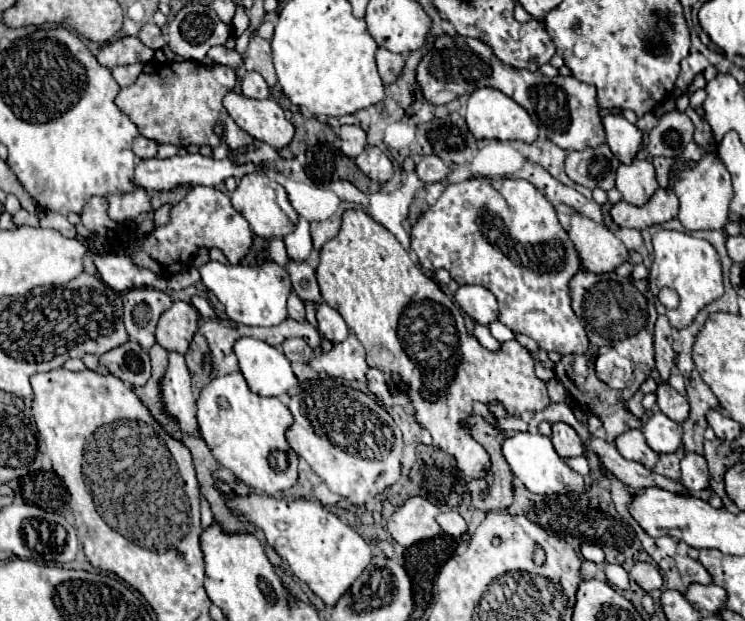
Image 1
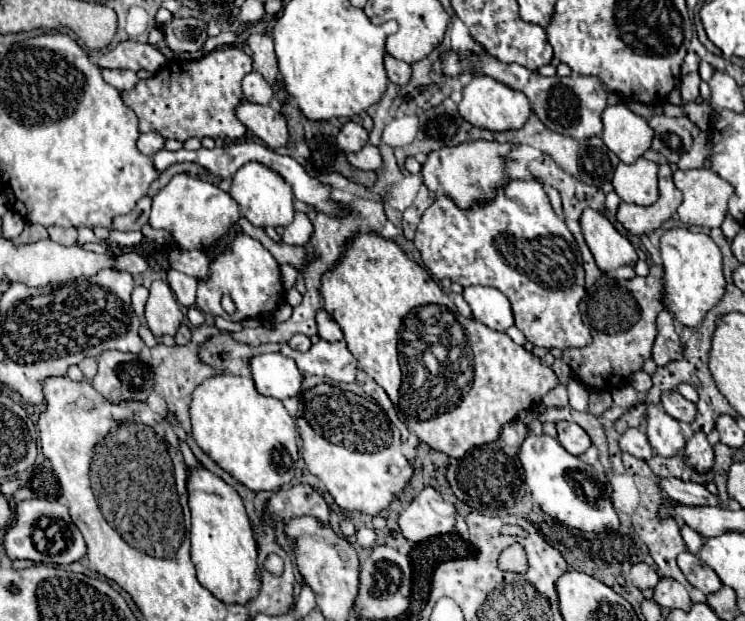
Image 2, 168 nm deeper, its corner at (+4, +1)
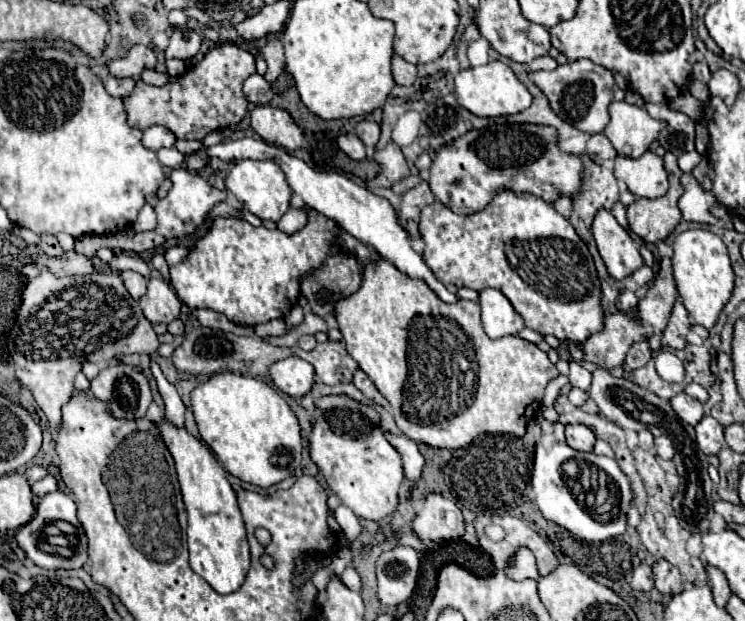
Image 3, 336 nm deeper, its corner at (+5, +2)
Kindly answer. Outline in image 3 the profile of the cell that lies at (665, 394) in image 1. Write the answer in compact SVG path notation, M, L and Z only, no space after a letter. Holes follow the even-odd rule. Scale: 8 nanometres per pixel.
M684 392L676 394L674 398L670 398L670 406L674 408L674 412L676 412L684 422L688 422L688 424L692 424L692 426L698 424L698 422L702 420L702 416L704 416L700 402L698 402L696 398L690 398L690 396L684 394Z

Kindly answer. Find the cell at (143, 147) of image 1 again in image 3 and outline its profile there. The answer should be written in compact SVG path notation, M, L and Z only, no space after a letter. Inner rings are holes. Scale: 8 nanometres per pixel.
M150 126L148 130L144 130L144 138L142 138L142 144L148 148L148 150L160 150L160 148L172 148L176 142L176 136L164 128L164 126Z

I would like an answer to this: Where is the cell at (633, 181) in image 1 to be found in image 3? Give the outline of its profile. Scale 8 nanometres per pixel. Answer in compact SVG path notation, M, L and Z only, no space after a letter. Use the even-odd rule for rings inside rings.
M644 152L640 158L616 156L614 176L622 180L634 196L640 198L660 198L668 190L668 178L662 166L662 158L654 152Z

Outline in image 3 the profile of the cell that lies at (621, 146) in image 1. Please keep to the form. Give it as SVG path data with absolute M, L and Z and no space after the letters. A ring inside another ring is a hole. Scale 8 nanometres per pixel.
M612 102L608 114L610 124L604 128L604 134L616 152L628 158L642 156L648 150L650 142L654 142L658 138L658 132L666 126L660 120L650 118L644 108L626 102Z

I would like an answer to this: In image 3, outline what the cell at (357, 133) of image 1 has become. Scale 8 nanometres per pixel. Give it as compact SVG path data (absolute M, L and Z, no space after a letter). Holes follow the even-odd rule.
M360 120L354 128L354 134L364 142L364 146L374 146L380 136L380 126L370 120Z

